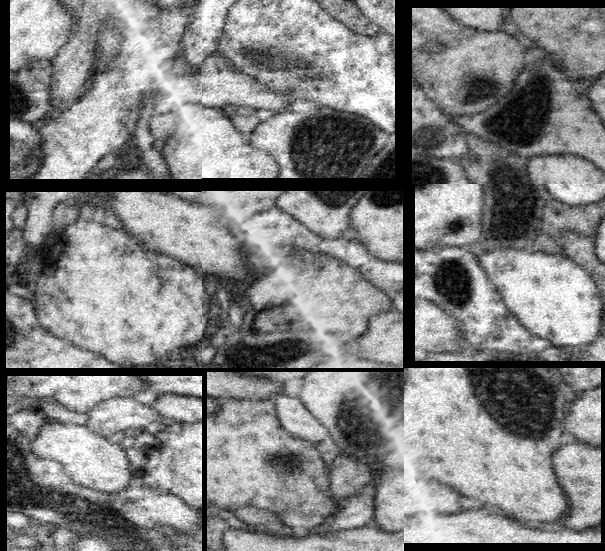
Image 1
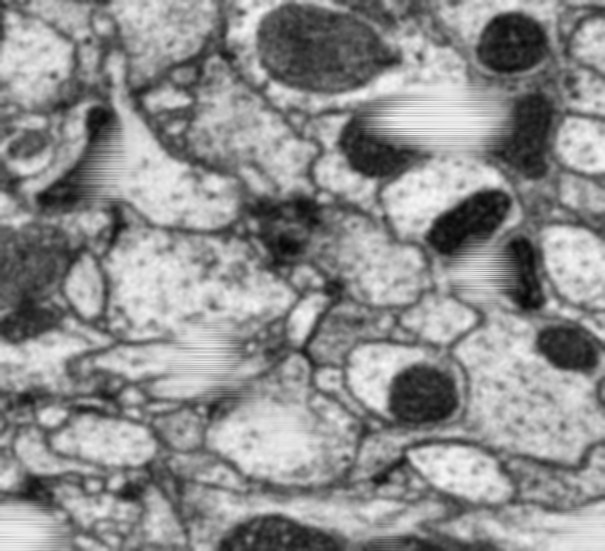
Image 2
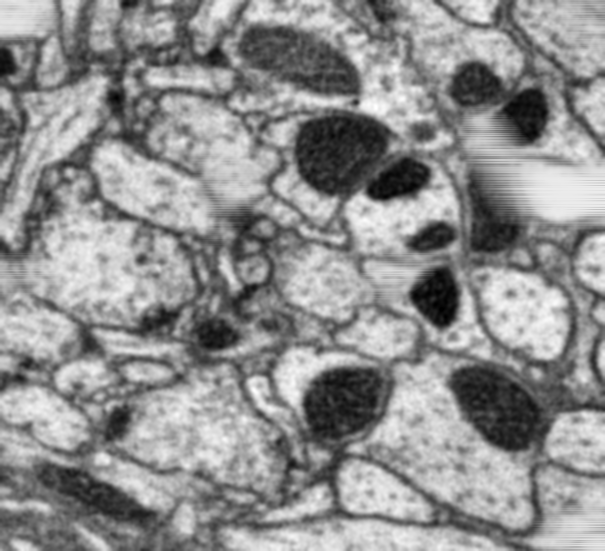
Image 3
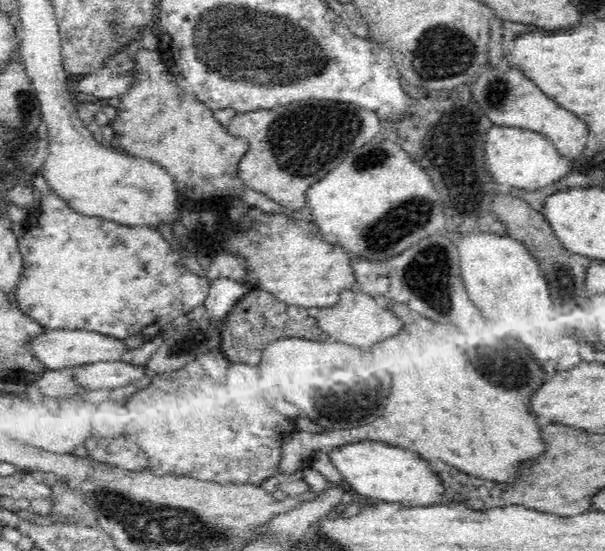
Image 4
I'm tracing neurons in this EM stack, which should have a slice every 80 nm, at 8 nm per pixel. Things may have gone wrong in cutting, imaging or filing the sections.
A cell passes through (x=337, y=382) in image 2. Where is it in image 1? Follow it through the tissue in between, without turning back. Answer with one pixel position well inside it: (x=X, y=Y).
(x=294, y=416)

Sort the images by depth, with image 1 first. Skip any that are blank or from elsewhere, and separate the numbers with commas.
1, 3, 4, 2

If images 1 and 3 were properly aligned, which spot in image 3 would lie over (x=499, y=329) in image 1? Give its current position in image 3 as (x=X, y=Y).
(x=477, y=343)

